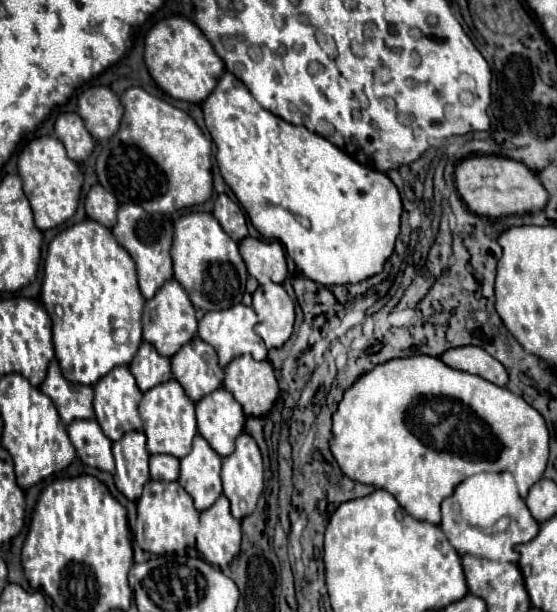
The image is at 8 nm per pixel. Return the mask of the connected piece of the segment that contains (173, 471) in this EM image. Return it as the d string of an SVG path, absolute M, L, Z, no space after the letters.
M152 454L150 456L150 476L160 482L174 482L180 474L180 460L170 454Z

